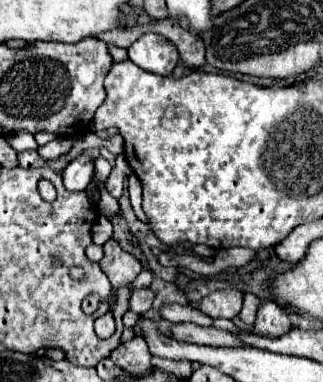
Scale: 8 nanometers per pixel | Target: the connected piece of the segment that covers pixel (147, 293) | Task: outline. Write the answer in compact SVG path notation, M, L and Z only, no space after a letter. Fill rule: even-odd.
M140 287L140 289L132 289L130 293L130 311L144 315L154 303L154 291L148 287Z

